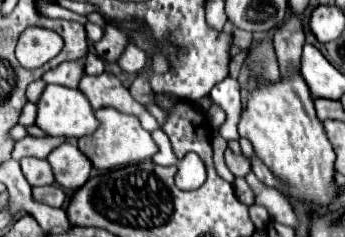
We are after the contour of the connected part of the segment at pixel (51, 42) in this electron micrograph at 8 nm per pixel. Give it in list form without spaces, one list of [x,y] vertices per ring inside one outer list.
[[[27,28],[17,42],[17,60],[25,68],[39,68],[63,48],[61,36],[46,28]]]

